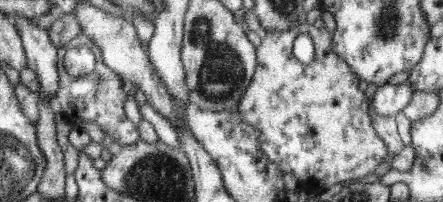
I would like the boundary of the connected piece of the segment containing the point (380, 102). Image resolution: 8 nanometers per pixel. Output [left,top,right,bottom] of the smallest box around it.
[369,80,415,118]

